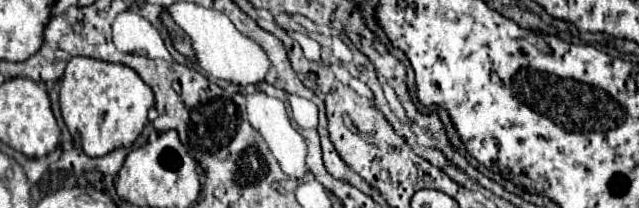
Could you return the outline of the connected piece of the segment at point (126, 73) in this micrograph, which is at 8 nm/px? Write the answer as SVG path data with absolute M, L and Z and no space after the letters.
M77 56L69 60L61 78L59 104L63 120L81 150L89 156L101 156L137 140L147 124L147 110L153 106L153 90L125 64Z

